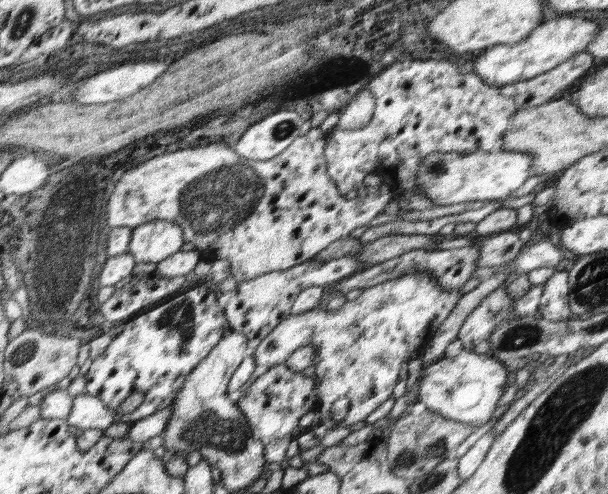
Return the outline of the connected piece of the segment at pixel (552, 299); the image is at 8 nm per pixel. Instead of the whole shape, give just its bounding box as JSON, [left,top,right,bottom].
[538,271,570,321]

